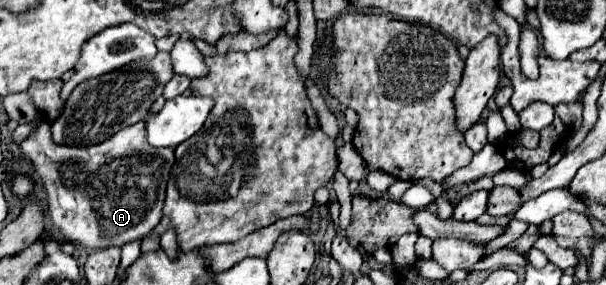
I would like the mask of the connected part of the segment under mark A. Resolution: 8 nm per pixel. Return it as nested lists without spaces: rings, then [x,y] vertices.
[[[37,122],[35,132],[25,138],[23,154],[33,162],[41,184],[47,194],[49,214],[53,228],[57,228],[71,244],[89,250],[101,250],[109,246],[123,246],[133,240],[147,236],[161,220],[165,186],[169,180],[171,166],[175,162],[173,148],[155,148],[145,140],[143,122],[119,130],[107,142],[89,148],[69,148],[57,146],[51,140],[51,130],[47,122]]]

